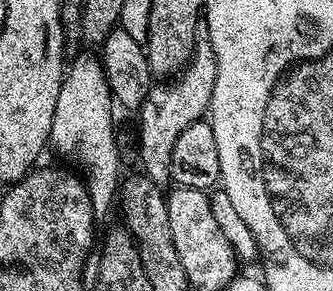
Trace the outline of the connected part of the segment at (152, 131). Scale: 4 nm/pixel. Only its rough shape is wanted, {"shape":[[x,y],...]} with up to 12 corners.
{"shape":[[209,39],[176,80],[154,84],[137,113],[143,175],[170,182],[173,147],[210,110]]}

